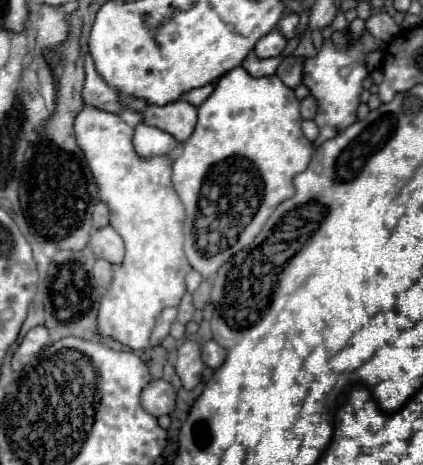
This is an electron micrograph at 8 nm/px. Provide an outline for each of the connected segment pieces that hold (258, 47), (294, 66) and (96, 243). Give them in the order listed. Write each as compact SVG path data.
M273 30L273 32L269 32L267 36L263 36L263 38L255 44L253 52L255 52L259 58L273 58L273 56L279 56L279 54L283 52L285 44L287 44L287 40L285 40L277 30Z
M287 56L283 58L283 62L279 64L277 68L277 76L283 80L285 86L289 88L295 88L301 84L301 72L303 72L303 60L305 58L293 58L293 56Z
M103 226L97 228L91 234L91 250L95 252L95 256L105 258L111 264L119 264L123 260L123 240L119 238L119 234L111 228L111 226Z

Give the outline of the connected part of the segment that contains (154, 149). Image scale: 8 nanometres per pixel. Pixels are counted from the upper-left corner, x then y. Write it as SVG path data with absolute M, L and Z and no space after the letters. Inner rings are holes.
M137 124L135 126L135 136L133 136L133 146L139 158L153 158L153 156L169 156L173 150L177 150L181 144L167 132L147 126L147 124Z

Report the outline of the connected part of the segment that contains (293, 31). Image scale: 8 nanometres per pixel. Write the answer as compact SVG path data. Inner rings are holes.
M289 14L289 16L283 16L281 20L279 20L279 24L277 24L277 30L287 38L287 40L291 40L291 38L295 38L297 36L297 24L299 24L299 14Z

